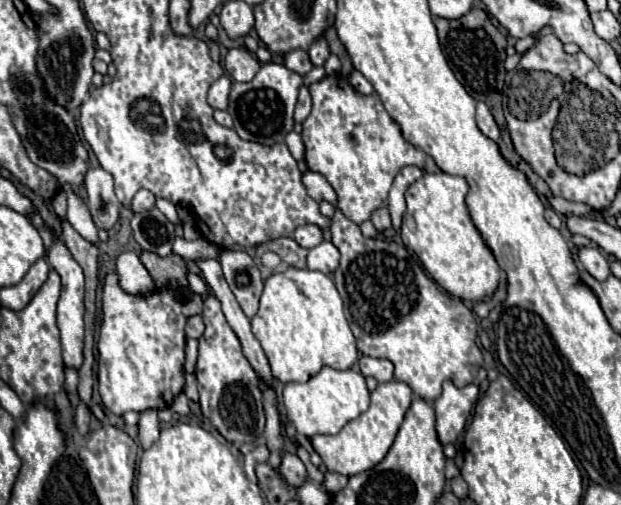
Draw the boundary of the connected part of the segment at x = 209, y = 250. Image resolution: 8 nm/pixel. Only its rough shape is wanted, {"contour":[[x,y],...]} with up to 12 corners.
{"contour":[[206,239],[174,241],[174,253],[186,261],[216,259]]}

